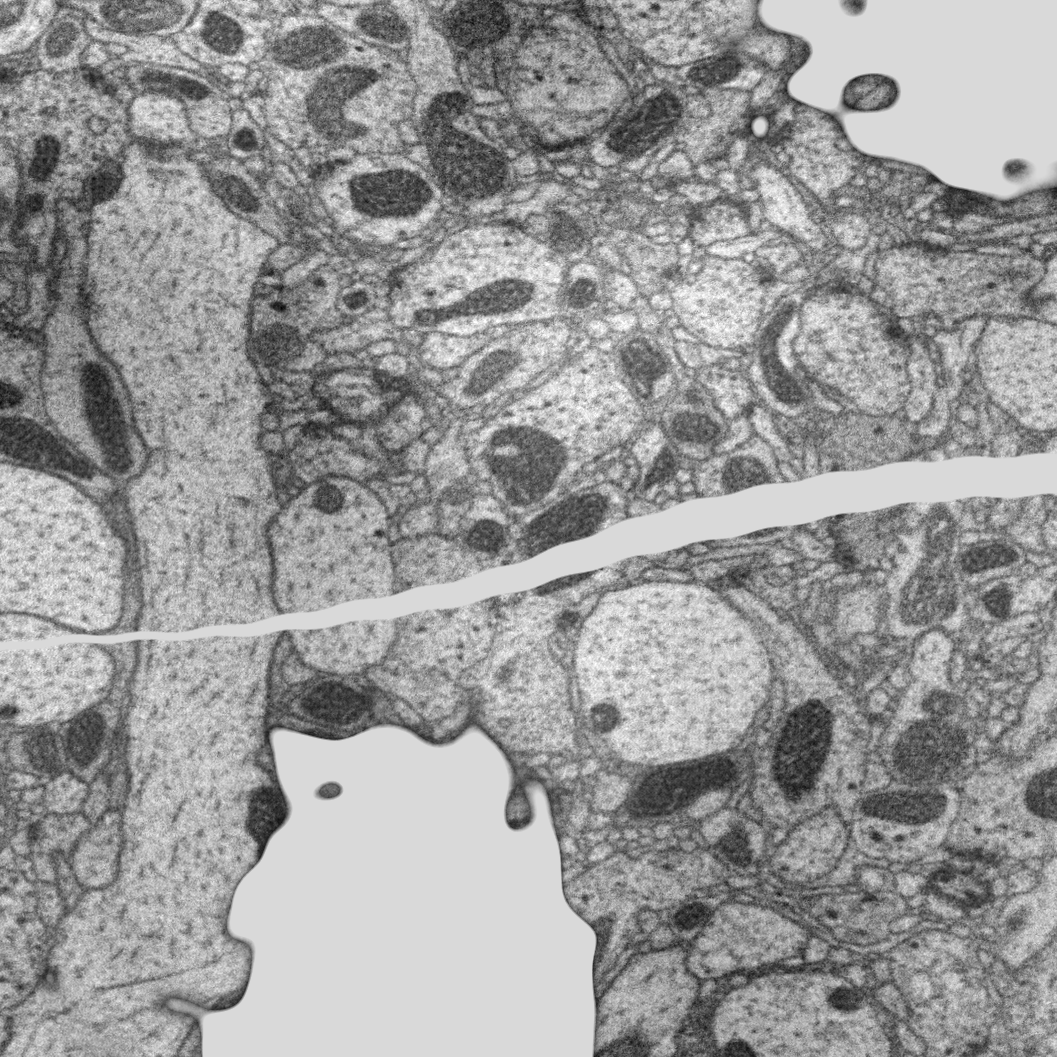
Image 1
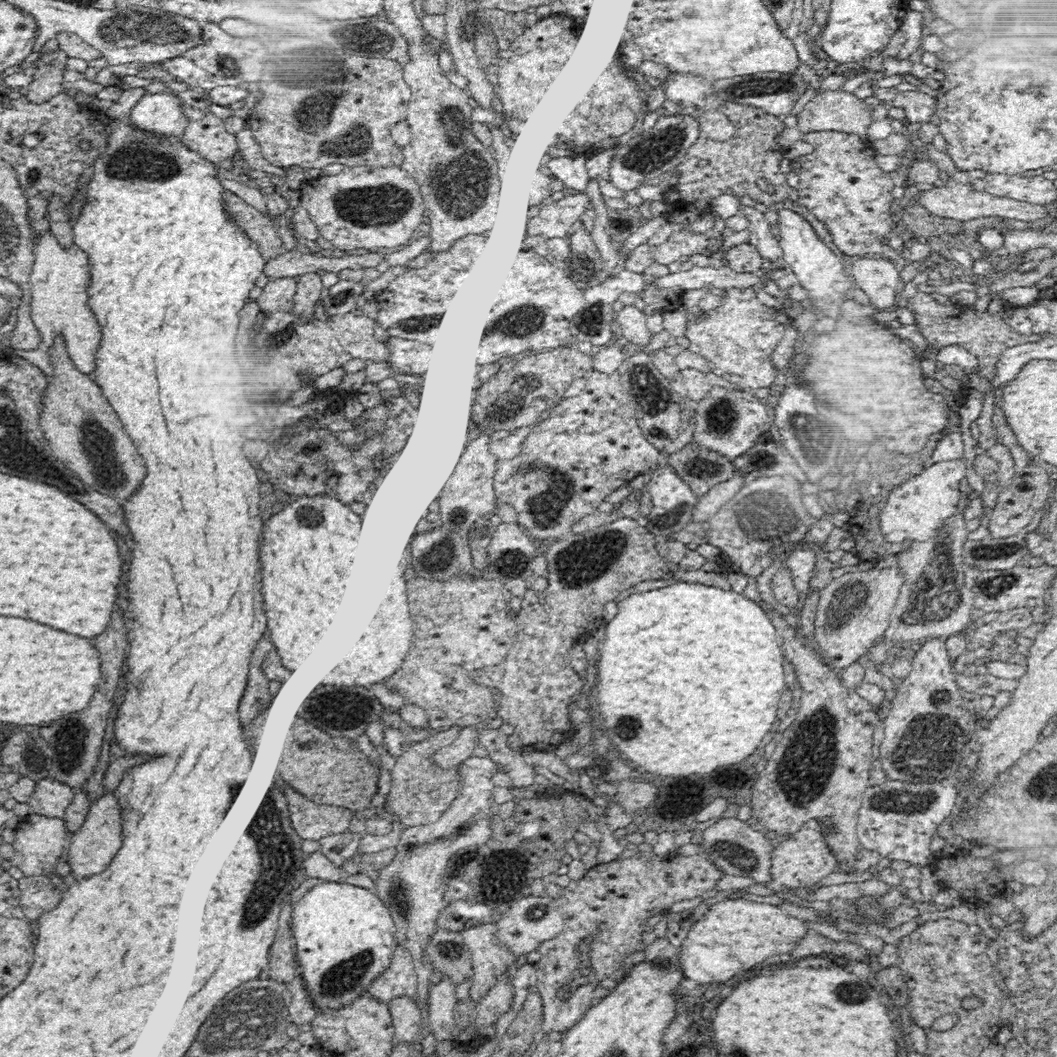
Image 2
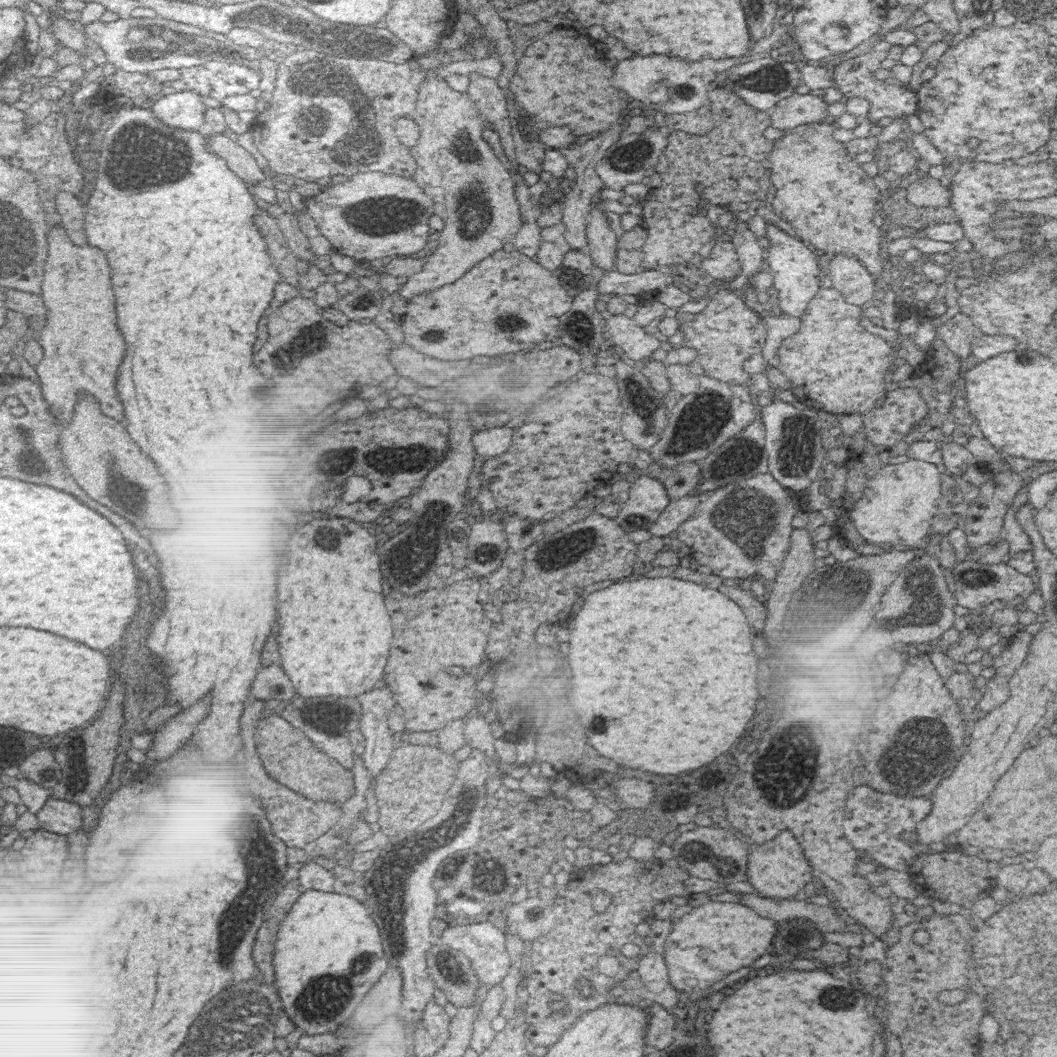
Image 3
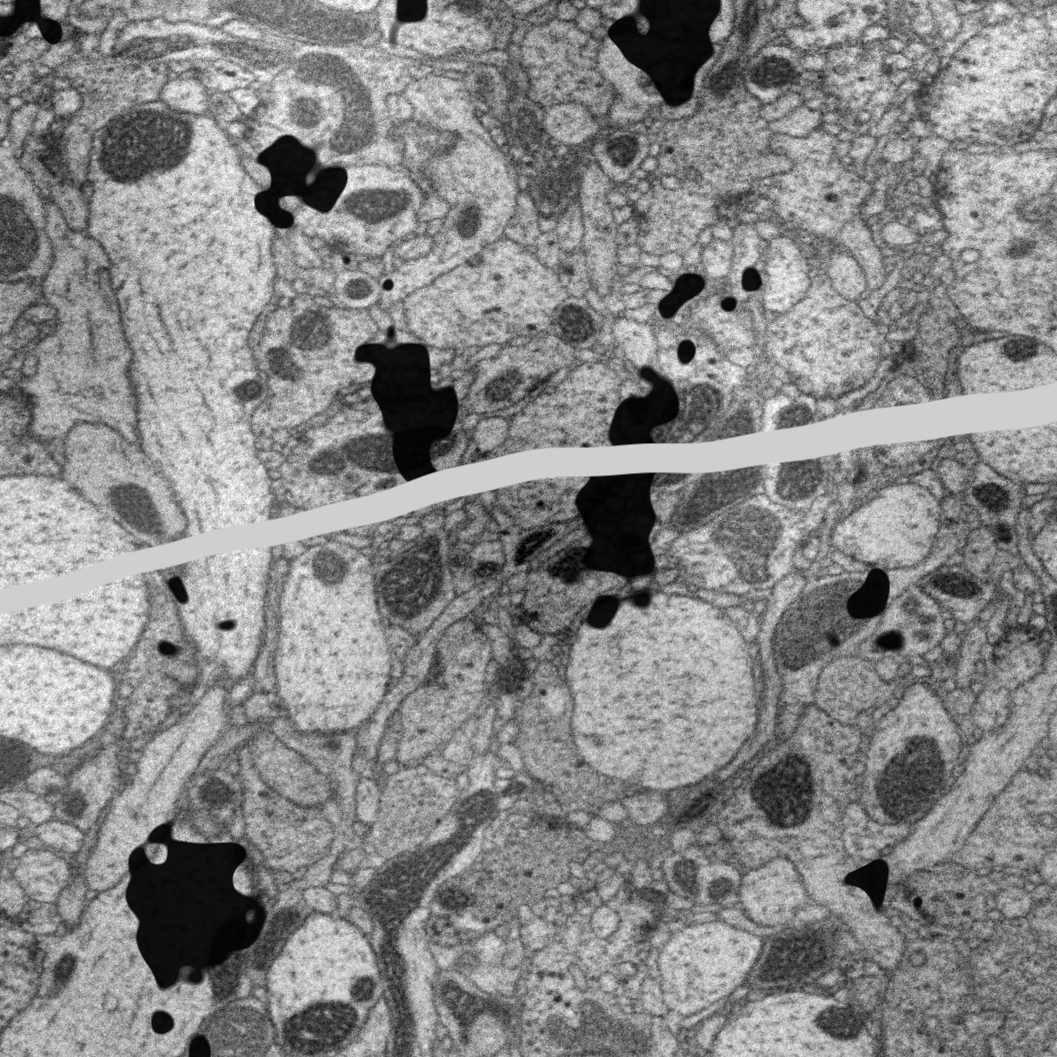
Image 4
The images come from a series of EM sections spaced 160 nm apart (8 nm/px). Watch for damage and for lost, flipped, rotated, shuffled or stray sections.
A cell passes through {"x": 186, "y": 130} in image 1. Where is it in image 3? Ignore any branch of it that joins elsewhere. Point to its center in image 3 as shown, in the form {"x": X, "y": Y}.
{"x": 183, "y": 109}

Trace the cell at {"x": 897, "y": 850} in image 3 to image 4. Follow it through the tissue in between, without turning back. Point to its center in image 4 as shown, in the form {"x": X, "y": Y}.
{"x": 863, "y": 839}

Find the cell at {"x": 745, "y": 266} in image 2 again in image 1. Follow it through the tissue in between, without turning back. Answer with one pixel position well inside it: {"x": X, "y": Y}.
{"x": 712, "y": 222}

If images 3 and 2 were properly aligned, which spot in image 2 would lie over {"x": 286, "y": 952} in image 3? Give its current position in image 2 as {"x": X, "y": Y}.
{"x": 294, "y": 956}

